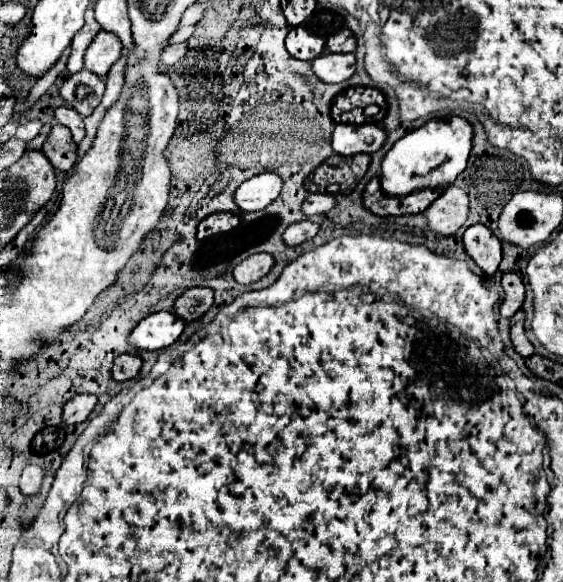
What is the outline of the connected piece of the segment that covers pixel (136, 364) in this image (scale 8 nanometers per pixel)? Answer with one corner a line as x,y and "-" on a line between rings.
122,354
114,360
114,366
112,366
112,380
130,380
134,378
138,372
140,372
140,366
142,366
142,360
140,356
136,354

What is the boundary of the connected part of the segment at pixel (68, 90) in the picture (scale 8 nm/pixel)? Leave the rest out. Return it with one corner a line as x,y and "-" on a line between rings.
80,70
78,74
72,74
64,80
60,88
60,96
76,112
80,112
82,116
88,116
100,104
104,90
106,90
104,78
90,74
88,70

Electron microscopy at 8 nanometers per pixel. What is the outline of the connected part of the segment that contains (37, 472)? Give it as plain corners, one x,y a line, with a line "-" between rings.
28,466
20,478
20,490
24,494
36,494
40,490
42,478
44,478
44,472
38,466

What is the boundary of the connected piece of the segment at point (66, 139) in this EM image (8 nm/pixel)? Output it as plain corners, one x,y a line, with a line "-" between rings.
56,122
52,126
50,136
44,142
42,152
52,162
54,168
68,172
76,164
76,148
78,148
78,144
72,140
68,128
64,128
62,124

